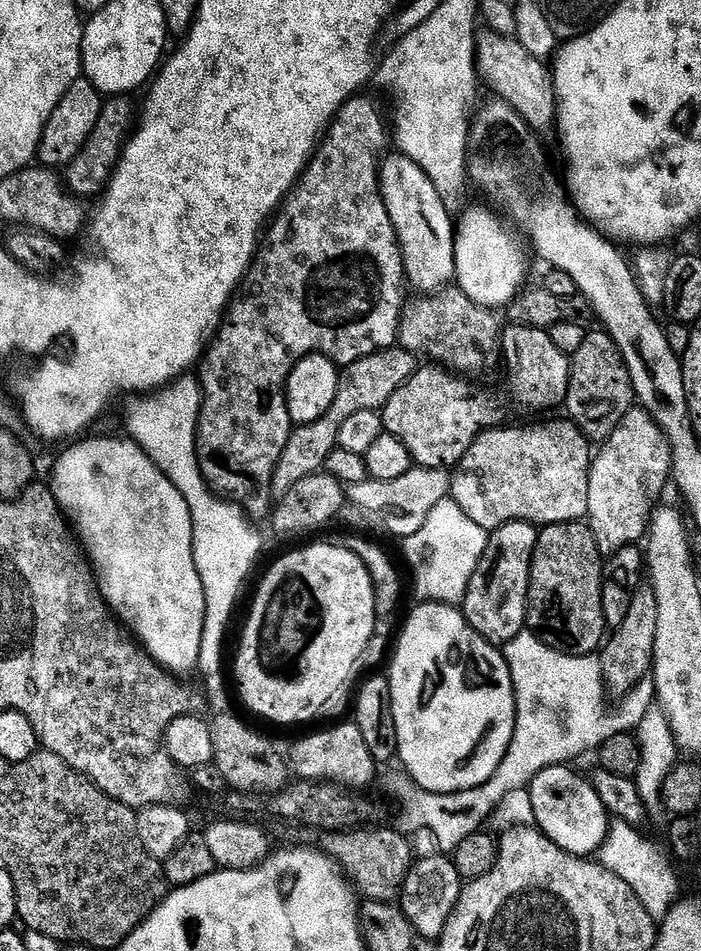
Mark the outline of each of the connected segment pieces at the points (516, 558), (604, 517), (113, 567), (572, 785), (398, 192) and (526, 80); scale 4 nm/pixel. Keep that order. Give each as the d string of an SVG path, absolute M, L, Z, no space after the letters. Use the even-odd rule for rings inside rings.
M515 520L514 522L510 522L509 524L503 524L500 529L495 533L494 540L500 543L500 553L496 556L496 565L492 568L492 577L488 580L488 585L484 588L484 593L480 596L480 601L477 602L476 605L473 606L472 609L467 609L466 615L468 617L469 626L474 629L475 632L482 638L486 638L490 643L495 644L497 646L503 646L509 644L516 637L519 632L525 631L526 625L530 620L530 589L532 587L532 572L533 572L533 561L536 558L536 551L540 545L540 532L538 531L537 525L528 524L525 520Z
M633 407L623 424L612 432L603 443L601 452L595 453L592 469L588 475L588 515L586 523L591 528L594 538L604 558L615 557L624 548L632 548L645 539L654 511L652 499L664 488L664 483L673 479L672 447L668 436L654 422L654 418L643 407Z
M100 436L100 437L98 437L98 438L97 438L97 440L84 440L84 439L81 439L81 440L80 440L80 441L79 441L79 442L76 442L76 443L80 443L80 442L81 442L81 444L76 444L76 445L74 445L74 446L73 446L73 448L68 448L68 449L66 449L66 450L65 450L65 452L64 452L64 453L62 453L62 454L61 454L61 456L60 456L60 457L58 457L58 458L57 458L57 460L56 460L56 465L54 465L54 466L53 466L53 468L52 468L52 481L50 481L50 487L51 487L51 490L52 490L52 497L53 497L53 498L54 498L54 499L56 499L56 504L57 504L57 505L58 505L58 506L59 506L59 508L60 508L60 511L61 511L61 512L63 512L63 514L64 514L64 518L65 518L65 520L67 520L67 521L68 521L68 523L69 523L69 525L70 525L70 527L71 527L71 529L72 529L72 531L73 531L73 533L74 533L74 535L75 535L75 537L76 537L76 539L77 539L77 541L79 541L79 543L80 543L80 544L81 544L81 545L82 545L82 548L83 548L83 551L84 551L84 552L85 552L85 553L86 553L86 560L87 560L87 563L88 563L88 564L89 564L89 565L90 565L90 567L91 567L91 569L92 569L92 571L93 571L93 572L95 572L95 574L96 574L96 582L97 582L97 584L99 584L99 586L100 586L100 594L101 594L101 596L103 596L103 598L104 598L104 601L106 601L106 603L108 603L108 607L109 607L109 608L111 608L111 609L112 609L112 611L113 611L113 613L114 613L114 616L115 616L115 619L117 619L117 620L119 620L119 621L120 621L120 623L121 623L121 624L123 624L123 625L125 625L125 626L127 626L127 627L128 627L128 628L129 628L129 629L130 629L130 631L131 631L131 633L132 633L132 635L133 635L133 636L135 636L135 637L136 637L136 639L137 639L137 640L139 640L139 641L140 641L140 643L141 643L141 644L143 644L143 645L144 645L144 648L145 648L145 650L146 650L146 651L148 651L148 652L149 652L149 654L150 654L150 655L152 655L152 657L154 657L154 658L155 658L155 660L156 660L156 661L157 661L157 662L159 662L159 664L161 664L161 666L163 666L163 668L167 668L167 669L168 669L168 671L169 671L169 672L171 672L171 673L173 673L173 674L181 674L181 673L180 673L180 672L188 672L188 671L190 671L190 670L191 670L191 668L193 668L193 669L195 669L195 668L196 668L196 667L197 667L197 665L199 665L199 663L200 663L200 647L201 647L201 646L202 646L202 634L203 634L203 633L204 633L204 623L205 623L205 622L206 622L206 606L207 606L207 605L208 605L208 603L207 603L207 602L206 602L206 594L205 594L205 593L204 593L204 587L203 587L203 586L202 586L202 578L201 578L201 577L200 577L200 575L199 575L199 574L198 574L198 570L197 570L197 569L196 569L196 563L195 563L195 562L194 562L194 550L193 550L193 549L192 549L192 519L191 519L191 518L190 518L190 506L186 506L186 498L182 498L182 494L178 494L178 486L174 486L174 482L170 482L170 478L166 478L166 474L162 474L162 470L158 470L158 466L154 466L154 462L153 462L153 461L152 461L152 459L151 459L151 458L149 458L149 456L147 456L147 455L146 455L146 453L145 453L145 452L144 452L144 451L143 451L143 450L142 450L142 449L140 449L140 448L139 448L139 446L137 446L137 445L136 445L136 444L135 444L135 443L134 443L134 442L133 442L133 440L132 440L132 439L130 439L130 438L123 438L123 439L124 439L124 440L115 440L115 438L114 438L114 437L112 437L112 436Z
M556 764L552 768L543 768L536 773L534 781L534 805L536 821L539 831L551 838L559 848L566 850L572 856L591 857L599 853L608 838L610 829L610 813L603 804L603 800L596 790L591 779L583 778L576 772L571 772L571 767Z
M394 152L394 155L390 157L387 155L383 159L380 170L380 191L403 251L405 277L423 295L437 295L445 291L455 281L456 276L456 224L454 218L453 220L451 218L453 216L451 209L446 206L426 172L400 152Z
M491 30L481 31L476 38L476 66L482 73L483 79L485 76L490 83L500 84L501 90L504 91L503 99L511 104L512 107L524 117L524 122L528 125L529 129L536 130L536 128L546 128L551 122L553 125L554 119L558 114L558 101L552 86L549 69L544 69L544 66L546 66L545 61L531 56L517 39L500 36ZM500 64L512 65L509 66L508 72L503 72L503 70L500 69Z

